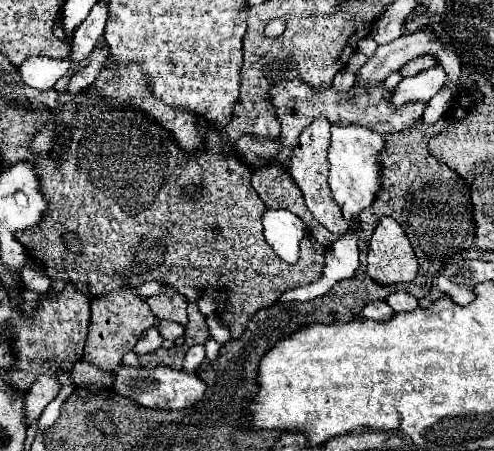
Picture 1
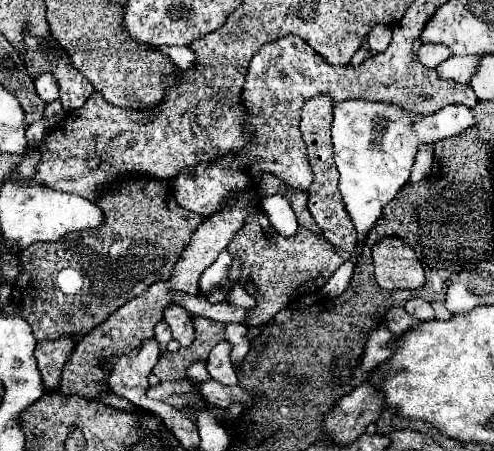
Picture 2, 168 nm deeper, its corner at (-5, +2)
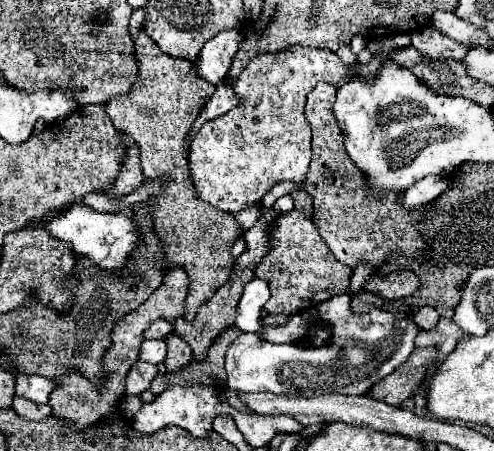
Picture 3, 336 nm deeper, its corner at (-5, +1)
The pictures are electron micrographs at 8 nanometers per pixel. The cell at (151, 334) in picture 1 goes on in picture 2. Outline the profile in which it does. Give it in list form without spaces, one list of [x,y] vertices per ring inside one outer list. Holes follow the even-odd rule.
[[[155,337],[143,341],[141,347],[131,349],[129,353],[125,353],[123,357],[117,359],[117,363],[107,379],[107,387],[113,393],[129,399],[137,407],[153,413],[155,401],[149,401],[145,393],[149,387],[147,377],[149,377],[151,369],[155,367],[159,353],[161,353],[159,341]]]

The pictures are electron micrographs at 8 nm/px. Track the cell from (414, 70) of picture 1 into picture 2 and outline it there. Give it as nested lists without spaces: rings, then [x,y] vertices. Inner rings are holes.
[[[421,45],[421,49],[419,49],[417,55],[419,55],[421,65],[433,69],[433,67],[437,67],[441,61],[445,61],[451,53],[449,53],[449,49],[447,49],[445,45]]]

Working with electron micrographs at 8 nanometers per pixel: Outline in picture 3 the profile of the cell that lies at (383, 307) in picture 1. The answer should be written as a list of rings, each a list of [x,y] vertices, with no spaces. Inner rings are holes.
[[[441,318],[435,330],[431,330],[431,332],[419,330],[419,334],[415,338],[415,344],[417,344],[417,348],[437,346],[441,356],[447,356],[447,354],[451,354],[457,348],[461,338],[463,338],[463,330],[453,320]]]

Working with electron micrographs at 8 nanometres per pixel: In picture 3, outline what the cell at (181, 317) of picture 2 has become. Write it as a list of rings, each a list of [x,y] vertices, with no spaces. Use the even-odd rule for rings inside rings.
[[[169,334],[167,336],[167,358],[165,358],[167,372],[177,372],[189,362],[191,362],[191,348],[183,344],[181,338],[175,338],[175,334]]]

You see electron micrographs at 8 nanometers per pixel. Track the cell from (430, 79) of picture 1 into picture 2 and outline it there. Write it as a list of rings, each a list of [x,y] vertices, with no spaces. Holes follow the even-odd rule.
[[[471,55],[471,57],[449,57],[445,59],[435,71],[439,73],[439,77],[443,81],[457,81],[461,85],[467,85],[469,79],[471,79],[471,73],[475,69],[475,61],[477,57]]]

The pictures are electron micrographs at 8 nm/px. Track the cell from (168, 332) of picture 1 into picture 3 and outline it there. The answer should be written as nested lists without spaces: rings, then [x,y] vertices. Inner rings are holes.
[[[155,320],[147,330],[145,330],[145,338],[153,338],[153,340],[163,340],[163,338],[167,338],[169,334],[171,334],[171,330],[173,330],[173,322],[169,322],[169,320]]]

